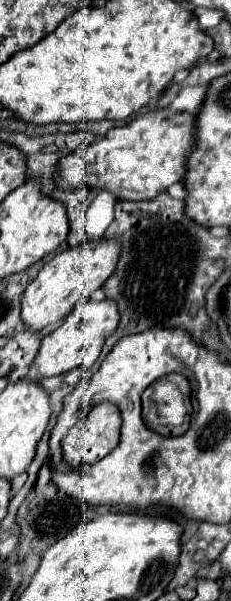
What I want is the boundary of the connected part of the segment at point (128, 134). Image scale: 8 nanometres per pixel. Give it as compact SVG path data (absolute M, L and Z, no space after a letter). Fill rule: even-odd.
M155 109L133 121L113 127L105 137L81 147L57 163L53 183L59 191L87 185L95 191L115 193L121 201L145 201L163 193L169 185L183 179L185 159L195 143L193 115Z

